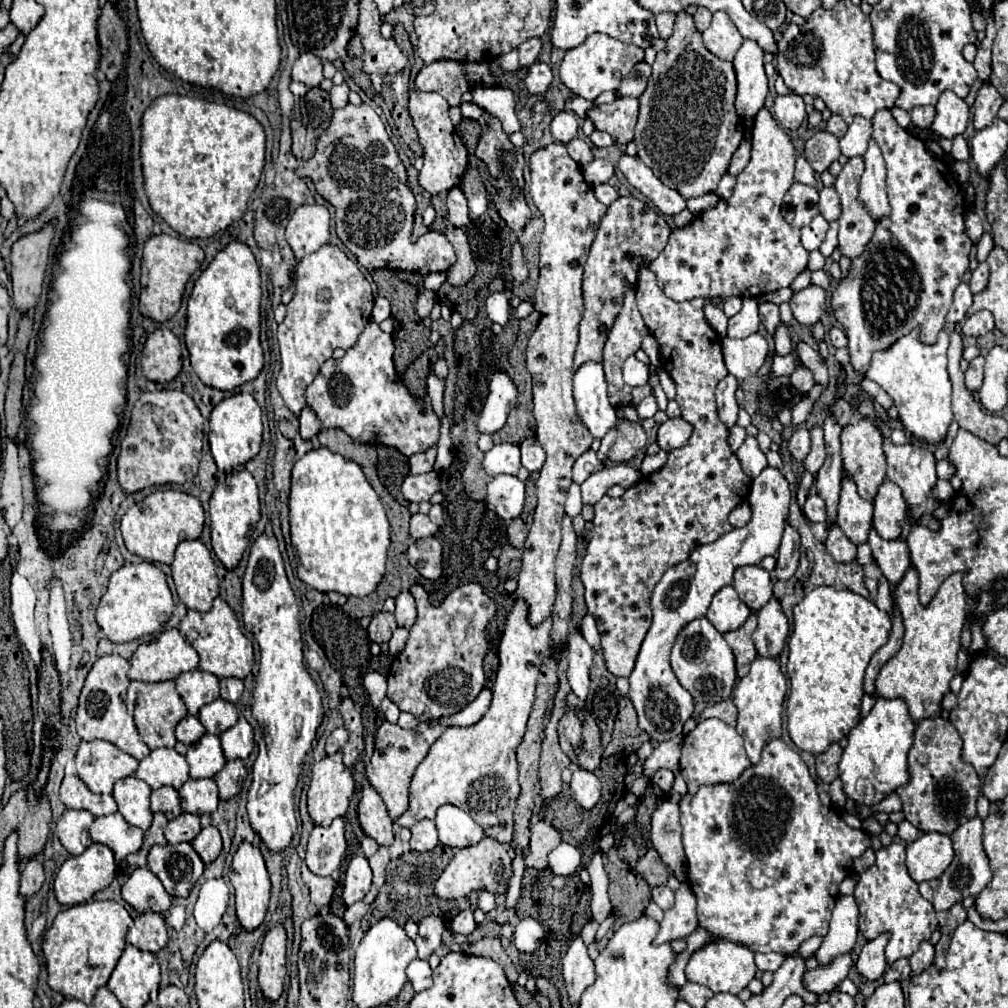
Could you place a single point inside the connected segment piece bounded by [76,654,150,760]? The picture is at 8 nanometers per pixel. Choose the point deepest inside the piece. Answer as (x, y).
(102, 715)

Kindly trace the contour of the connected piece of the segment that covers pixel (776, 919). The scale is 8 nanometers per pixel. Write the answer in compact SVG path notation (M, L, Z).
M774 738L762 750L762 760L756 766L750 766L742 772L742 776L730 784L716 784L716 786L702 786L698 794L686 794L680 802L680 824L682 824L682 844L686 850L686 878L690 882L692 892L698 898L698 924L734 944L746 944L752 952L778 952L778 954L792 954L798 946L808 940L810 936L818 934L824 936L828 932L830 914L834 910L838 898L840 882L850 874L850 866L854 856L862 856L870 848L870 836L864 830L850 828L832 808L822 806L816 792L816 782L812 780L808 766L804 760L790 750L782 740Z

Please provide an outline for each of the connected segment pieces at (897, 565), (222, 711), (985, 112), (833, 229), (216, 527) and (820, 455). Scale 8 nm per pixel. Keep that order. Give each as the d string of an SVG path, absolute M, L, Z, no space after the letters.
M870 530L868 544L872 548L874 560L878 562L880 570L884 572L884 576L890 582L890 590L894 592L894 588L898 586L898 582L902 580L902 576L910 568L910 554L908 554L906 542L902 542L902 540L884 540L880 536L874 536L874 530Z
M222 698L206 704L200 714L198 714L200 722L204 724L204 728L208 732L214 732L216 736L220 736L222 732L226 732L228 728L232 728L238 720L238 710L232 702L226 702Z
M982 84L976 102L974 102L974 128L982 130L992 124L992 120L998 114L998 108L1002 106L1004 98L998 94L998 90L992 84Z
M830 222L830 228L828 228L828 232L826 232L826 238L824 238L822 246L820 246L820 252L822 252L824 256L830 256L830 254L834 252L834 248L836 248L836 244L838 244L836 234L838 234L838 222Z
M246 468L232 472L226 480L222 480L216 486L210 498L210 520L212 520L212 550L218 556L218 560L226 566L226 570L234 570L250 544L248 532L260 520L260 500L256 480Z
M814 426L810 430L812 434L812 450L810 454L804 458L802 466L810 472L810 474L816 474L820 470L820 466L824 464L824 458L826 458L826 450L824 450L824 436L822 436L822 428L820 426Z

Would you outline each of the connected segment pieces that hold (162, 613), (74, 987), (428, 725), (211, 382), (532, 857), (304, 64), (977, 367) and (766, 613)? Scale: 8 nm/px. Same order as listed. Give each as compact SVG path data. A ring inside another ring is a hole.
M150 562L124 564L110 576L108 590L96 610L96 622L110 642L132 642L136 638L160 632L173 612L172 592L166 584L166 574L158 566Z
M92 900L60 912L42 938L48 986L68 998L90 1004L96 990L106 986L118 958L122 956L130 924L132 918L128 910L114 900Z
M432 720L420 722L412 730L404 730L398 724L390 724L390 722L384 722L378 728L376 748L374 748L374 754L370 758L370 764L366 766L366 776L368 776L370 784L376 788L376 792L382 796L392 820L400 818L408 810L408 786L410 786L412 776L414 776L414 770L426 758L430 746L442 736L442 732L446 728L448 726L438 724L436 720L434 722Z
M230 242L196 280L188 300L186 348L194 372L206 386L230 392L260 374L264 366L260 346L260 296L258 262L242 242Z
M538 822L530 836L530 854L526 858L526 868L542 870L548 866L548 854L560 844L560 832L546 822Z
M312 52L300 54L300 58L294 62L292 78L298 80L298 82L304 82L308 88L318 86L324 80L324 76L322 76L322 60L318 60L318 56L314 56Z
M978 356L970 362L968 370L964 372L966 388L970 388L970 392L976 392L982 386L982 378L984 378L984 356Z
M772 598L764 608L758 610L758 628L752 634L758 656L778 658L786 638L788 638L788 620L780 608L780 602Z

